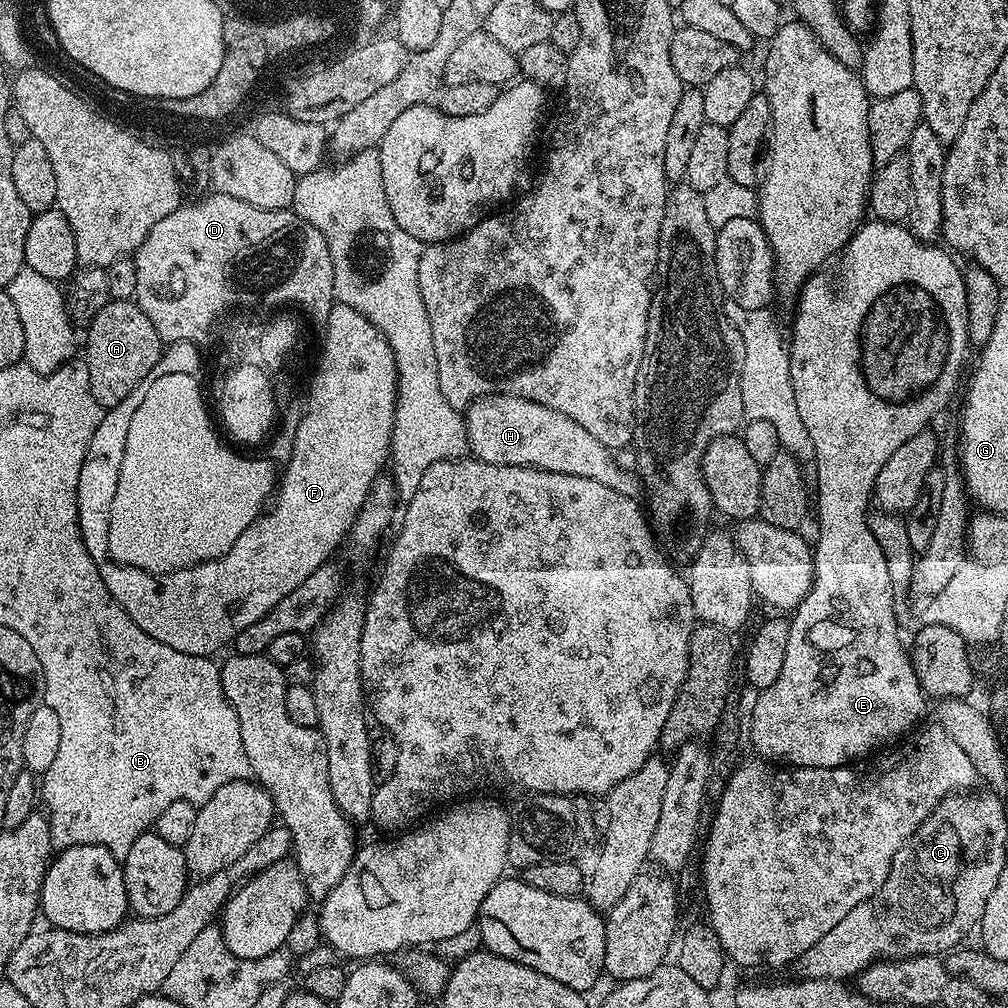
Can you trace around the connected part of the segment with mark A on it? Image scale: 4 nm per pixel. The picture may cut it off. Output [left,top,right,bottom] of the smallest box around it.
[84,300,162,410]

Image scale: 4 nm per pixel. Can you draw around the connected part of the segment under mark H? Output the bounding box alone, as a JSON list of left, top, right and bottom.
[463,396,641,497]

